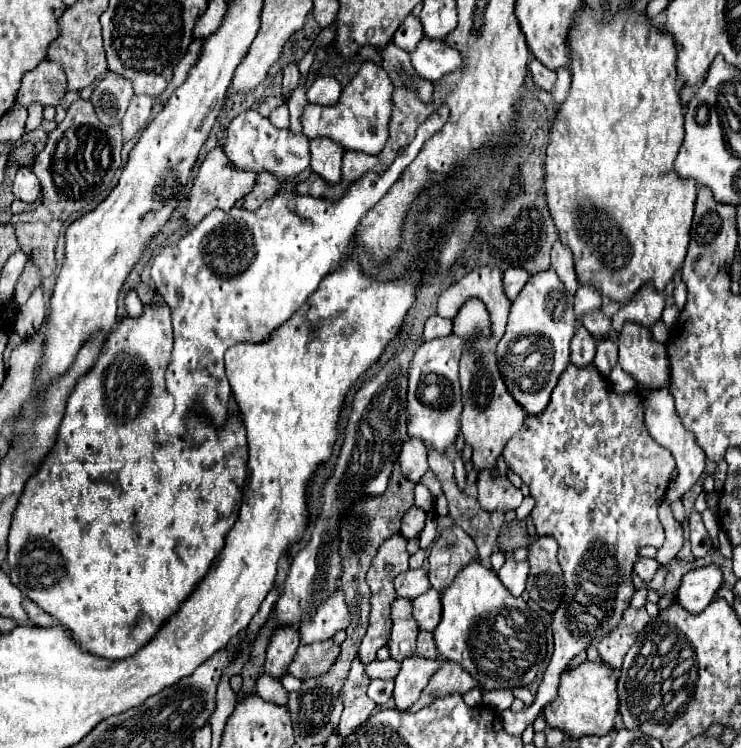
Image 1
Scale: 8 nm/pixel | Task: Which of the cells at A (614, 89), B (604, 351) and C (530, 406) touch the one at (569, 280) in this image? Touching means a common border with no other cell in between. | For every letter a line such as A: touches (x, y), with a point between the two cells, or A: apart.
A: touches (572, 260)
B: apart
C: touches (560, 280)

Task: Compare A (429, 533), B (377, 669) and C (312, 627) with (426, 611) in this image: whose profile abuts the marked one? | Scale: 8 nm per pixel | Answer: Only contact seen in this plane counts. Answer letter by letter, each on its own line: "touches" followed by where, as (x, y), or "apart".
A: apart
B: apart
C: apart

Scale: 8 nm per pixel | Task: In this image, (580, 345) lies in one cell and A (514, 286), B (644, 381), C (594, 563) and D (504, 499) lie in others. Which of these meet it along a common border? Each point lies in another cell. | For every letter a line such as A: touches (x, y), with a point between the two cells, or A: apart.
A: apart
B: apart
C: touches (580, 366)
D: apart

